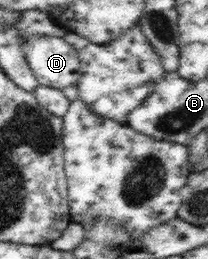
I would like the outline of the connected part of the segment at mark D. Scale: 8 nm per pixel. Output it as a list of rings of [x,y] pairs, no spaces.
[[[32,36],[22,44],[22,53],[39,85],[66,89],[80,82],[78,50],[54,36]]]

